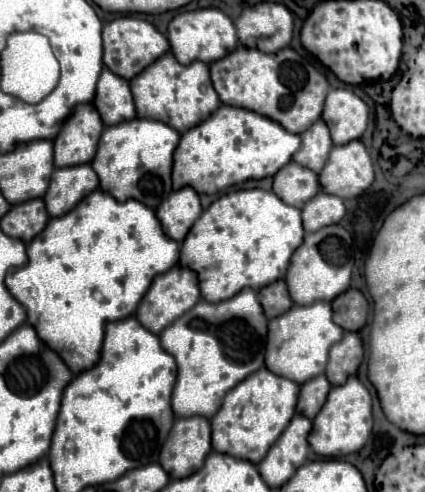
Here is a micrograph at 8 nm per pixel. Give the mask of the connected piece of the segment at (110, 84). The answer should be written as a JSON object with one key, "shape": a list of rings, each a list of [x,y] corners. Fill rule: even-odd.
{"shape":[[[103,69],[97,81],[97,93],[93,103],[105,125],[115,125],[135,117],[135,105],[133,105],[129,81],[119,79],[119,75],[107,69]]]}

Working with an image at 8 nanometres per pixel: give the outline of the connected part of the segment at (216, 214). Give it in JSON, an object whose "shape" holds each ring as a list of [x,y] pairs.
{"shape":[[[247,189],[247,191],[231,191],[213,201],[201,217],[195,221],[187,239],[181,245],[181,265],[195,271],[199,279],[201,297],[209,303],[217,303],[229,299],[231,295],[239,293],[245,287],[259,289],[275,279],[285,277],[287,263],[291,253],[303,241],[303,227],[301,227],[301,211],[283,203],[273,191],[263,189]]]}

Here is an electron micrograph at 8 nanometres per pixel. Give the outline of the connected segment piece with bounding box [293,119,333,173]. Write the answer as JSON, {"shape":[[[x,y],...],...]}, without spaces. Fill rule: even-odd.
{"shape":[[[319,119],[307,131],[301,133],[301,147],[293,155],[293,161],[319,173],[327,161],[331,147],[333,147],[333,143],[331,143],[327,125]],[[327,143],[329,143],[329,147],[327,147]]]}

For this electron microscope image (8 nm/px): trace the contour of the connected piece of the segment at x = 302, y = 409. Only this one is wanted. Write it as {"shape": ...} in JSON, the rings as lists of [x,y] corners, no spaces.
{"shape":[[[317,375],[317,377],[309,379],[307,383],[303,383],[301,391],[299,391],[297,413],[307,419],[313,419],[319,413],[319,409],[323,407],[329,389],[331,389],[331,385],[325,375]]]}

